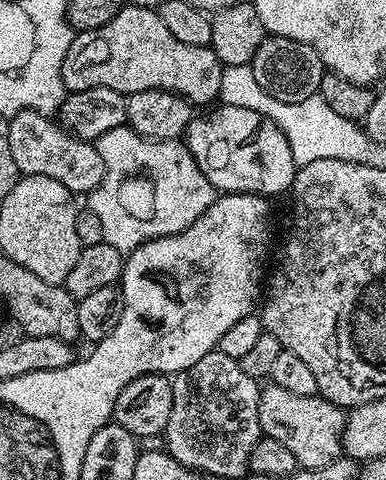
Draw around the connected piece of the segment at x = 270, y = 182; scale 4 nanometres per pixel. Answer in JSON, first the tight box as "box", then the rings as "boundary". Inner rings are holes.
{"box":[183,105,297,196],"boundary":[[[218,105],[213,109],[205,112],[210,112],[210,114],[205,114],[202,118],[201,115],[195,116],[189,121],[189,126],[185,129],[185,133],[183,135],[183,141],[187,149],[191,152],[191,156],[195,160],[195,164],[199,164],[199,168],[203,172],[203,176],[207,176],[207,180],[212,184],[214,191],[220,192],[221,194],[260,194],[262,196],[270,196],[269,194],[281,194],[284,190],[286,193],[286,191],[288,191],[293,185],[294,176],[297,175],[297,165],[291,156],[291,144],[287,140],[287,136],[283,136],[281,129],[267,116],[263,116],[259,112],[251,112],[251,108],[235,108],[234,106]]]}

